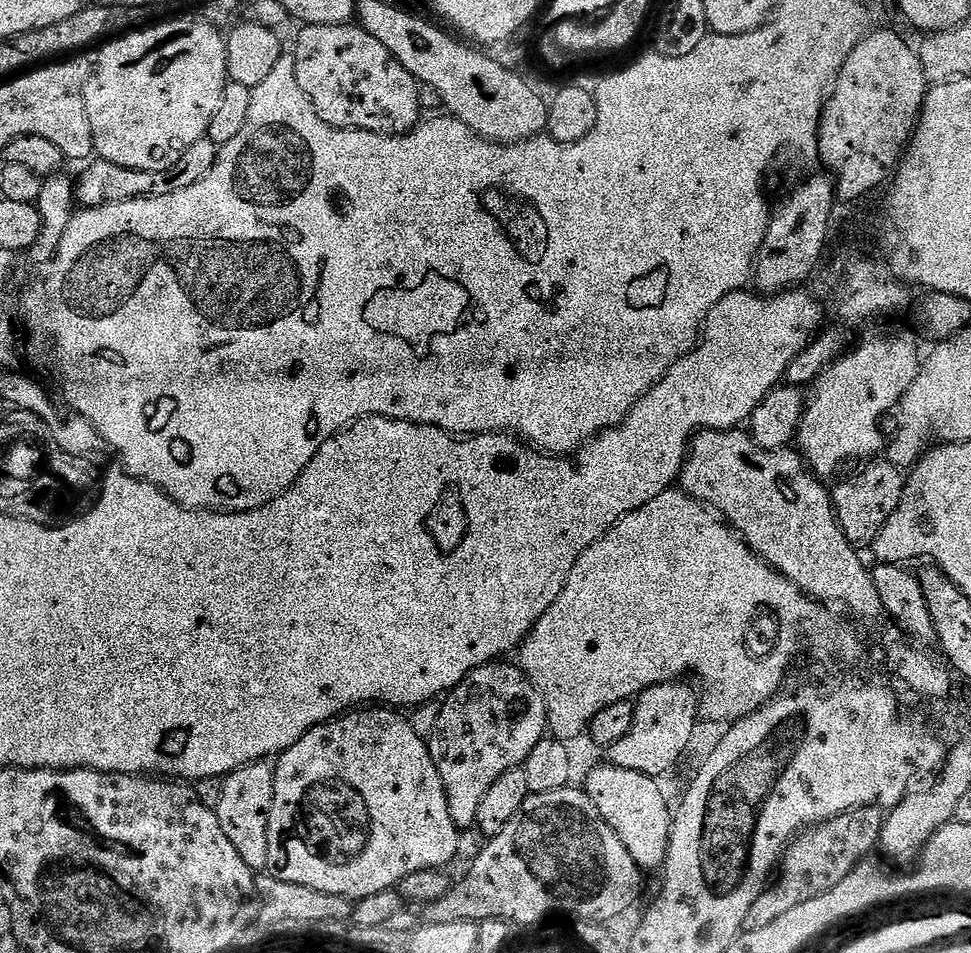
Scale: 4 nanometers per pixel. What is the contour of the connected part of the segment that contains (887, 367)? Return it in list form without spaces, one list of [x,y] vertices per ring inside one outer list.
[[[915,331],[912,332],[888,332],[885,336],[866,337],[853,352],[852,349],[845,351],[836,364],[825,370],[819,380],[815,381],[811,389],[812,396],[810,392],[804,406],[804,417],[800,419],[798,448],[808,467],[817,476],[829,478],[851,460],[868,462],[885,451],[886,439],[880,433],[880,419],[903,400],[918,378],[922,365],[922,352],[920,356],[920,348],[916,345],[918,336]]]

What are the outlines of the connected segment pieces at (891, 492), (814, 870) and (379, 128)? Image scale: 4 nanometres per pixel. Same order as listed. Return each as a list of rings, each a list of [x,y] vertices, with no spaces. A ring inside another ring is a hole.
[[[876,458],[863,465],[864,472],[841,482],[837,488],[831,489],[832,507],[836,510],[836,521],[840,524],[842,534],[854,546],[870,546],[882,534],[890,514],[898,510],[898,502],[902,502],[905,473],[894,466],[887,458]]]
[[[855,808],[803,829],[785,848],[774,883],[765,888],[754,906],[750,906],[750,914],[746,914],[744,923],[745,929],[750,932],[762,930],[762,926],[770,926],[770,922],[782,918],[782,914],[789,910],[794,910],[794,906],[802,906],[802,902],[810,902],[810,898],[818,898],[818,894],[834,890],[834,886],[838,886],[846,874],[853,872],[863,860],[873,855],[872,847],[875,849],[880,843],[884,818],[885,813],[881,809]]]
[[[355,23],[339,24],[338,26],[314,26],[309,24],[299,30],[301,31],[300,37],[297,38],[296,49],[294,49],[298,86],[302,86],[302,94],[306,94],[306,98],[310,98],[310,102],[314,106],[318,118],[322,118],[322,122],[326,122],[335,128],[373,132],[379,136],[405,136],[407,132],[411,132],[420,123],[422,119],[422,109],[419,104],[420,84],[408,73],[406,66],[402,66],[402,62],[398,62],[398,58],[394,58],[394,54],[390,54],[390,50],[386,50],[386,46],[382,46],[382,42],[378,42],[378,38],[374,38],[366,29],[357,26]]]

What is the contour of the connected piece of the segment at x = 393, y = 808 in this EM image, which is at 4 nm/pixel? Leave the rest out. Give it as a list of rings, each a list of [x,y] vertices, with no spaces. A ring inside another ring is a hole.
[[[364,706],[359,710],[341,714],[327,724],[317,724],[302,739],[285,752],[281,752],[274,764],[274,806],[270,810],[270,858],[267,871],[282,882],[294,882],[294,886],[310,886],[310,890],[318,890],[322,894],[344,896],[353,902],[364,900],[370,894],[387,892],[395,889],[406,878],[406,874],[414,874],[418,870],[447,869],[447,864],[456,856],[460,848],[461,829],[450,818],[450,810],[446,802],[446,794],[442,786],[442,778],[430,758],[430,750],[425,737],[414,734],[411,723],[400,716],[399,711],[388,706]]]

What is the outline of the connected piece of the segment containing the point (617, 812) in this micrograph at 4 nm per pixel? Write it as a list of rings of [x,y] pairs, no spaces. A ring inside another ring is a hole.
[[[601,763],[601,768],[592,768],[582,783],[582,791],[594,802],[598,814],[622,838],[622,846],[630,850],[630,858],[641,870],[659,869],[668,856],[668,839],[672,833],[673,809],[668,809],[668,800],[660,789],[659,779],[642,774],[638,770],[616,768]]]

